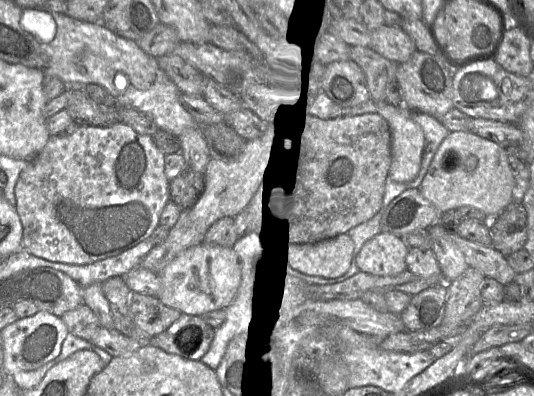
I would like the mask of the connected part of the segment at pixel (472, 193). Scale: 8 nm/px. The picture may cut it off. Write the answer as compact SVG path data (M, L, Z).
M454 131L440 144L420 191L439 212L471 206L491 219L513 201L515 177L505 147L468 131Z

